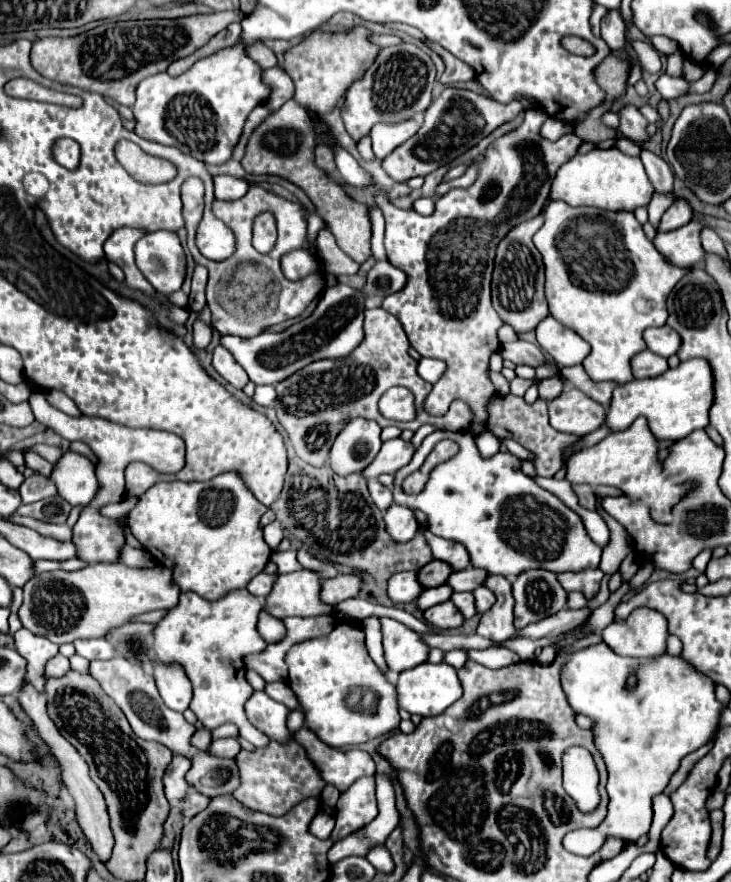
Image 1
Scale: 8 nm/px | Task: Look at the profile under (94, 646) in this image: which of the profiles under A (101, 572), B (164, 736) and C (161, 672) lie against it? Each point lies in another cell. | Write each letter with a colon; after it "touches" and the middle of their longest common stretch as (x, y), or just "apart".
A: touches (89, 638)
B: touches (103, 660)
C: apart

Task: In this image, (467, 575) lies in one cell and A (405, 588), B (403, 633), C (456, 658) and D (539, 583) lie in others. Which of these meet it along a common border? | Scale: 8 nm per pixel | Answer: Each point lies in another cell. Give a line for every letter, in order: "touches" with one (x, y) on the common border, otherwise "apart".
A: apart
B: apart
C: apart
D: apart

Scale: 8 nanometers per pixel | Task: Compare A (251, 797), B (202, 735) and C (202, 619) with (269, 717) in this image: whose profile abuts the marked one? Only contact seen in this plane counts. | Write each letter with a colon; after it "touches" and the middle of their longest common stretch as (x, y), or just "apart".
A: touches (281, 741)
B: apart
C: touches (250, 721)

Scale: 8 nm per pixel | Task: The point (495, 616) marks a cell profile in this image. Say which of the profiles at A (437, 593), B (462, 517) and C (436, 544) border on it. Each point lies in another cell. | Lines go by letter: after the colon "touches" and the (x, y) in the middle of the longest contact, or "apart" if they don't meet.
A: apart
B: touches (501, 575)
C: apart

